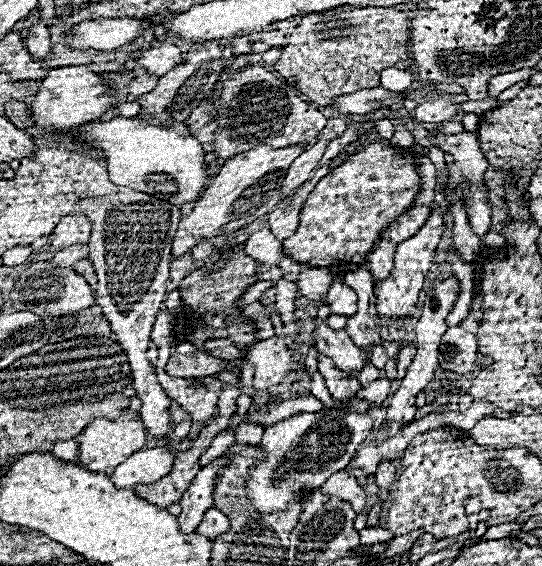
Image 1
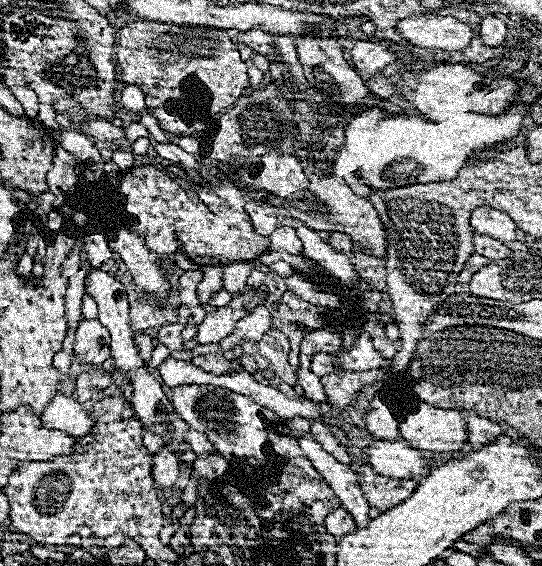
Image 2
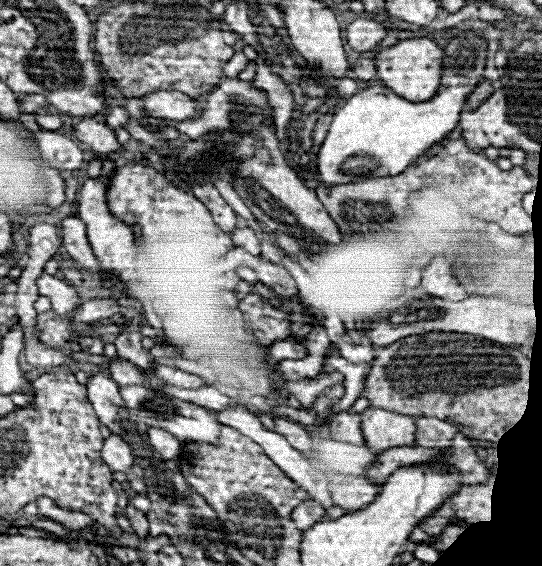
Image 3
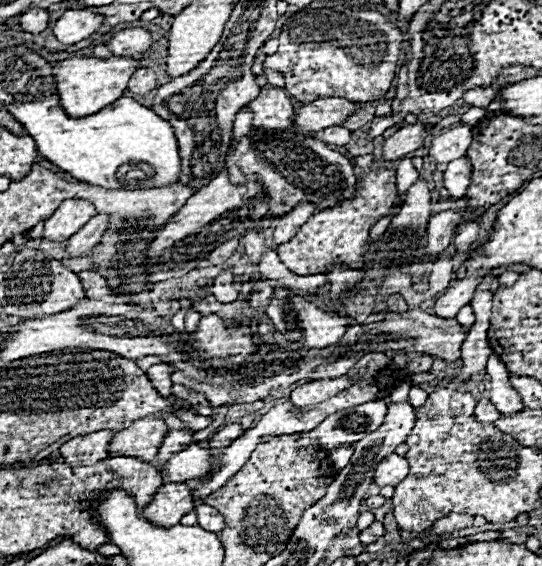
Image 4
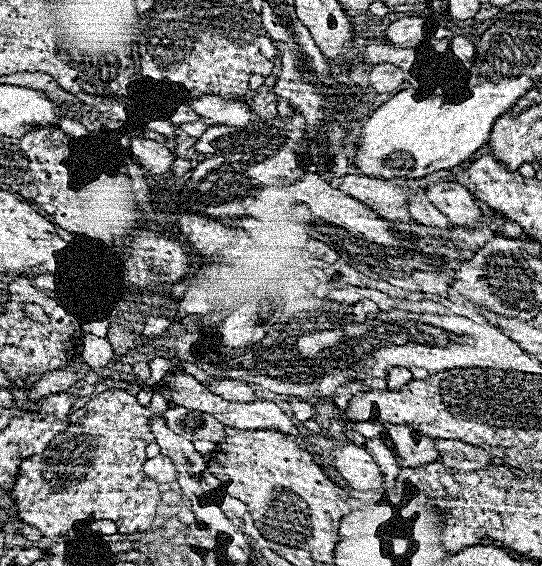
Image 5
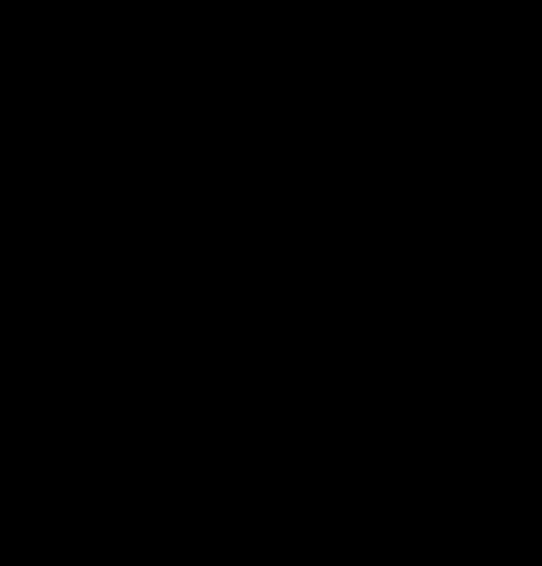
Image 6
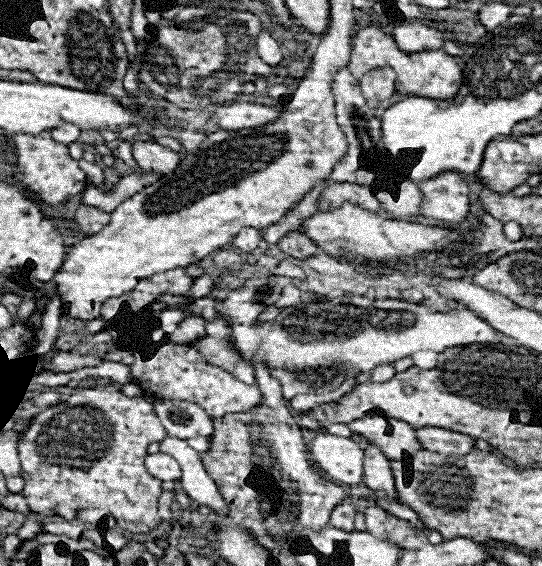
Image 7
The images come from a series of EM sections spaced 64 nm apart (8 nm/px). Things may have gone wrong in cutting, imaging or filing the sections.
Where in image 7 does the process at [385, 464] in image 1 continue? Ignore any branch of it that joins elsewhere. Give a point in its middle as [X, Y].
[162, 466]

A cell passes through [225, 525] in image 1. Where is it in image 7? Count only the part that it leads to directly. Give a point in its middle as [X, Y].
[343, 516]

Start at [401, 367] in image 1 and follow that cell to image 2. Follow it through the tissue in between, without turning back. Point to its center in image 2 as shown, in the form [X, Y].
[145, 345]

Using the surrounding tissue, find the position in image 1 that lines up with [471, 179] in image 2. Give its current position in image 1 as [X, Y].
[95, 182]

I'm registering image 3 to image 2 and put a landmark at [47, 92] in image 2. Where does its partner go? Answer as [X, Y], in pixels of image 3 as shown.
[21, 89]

